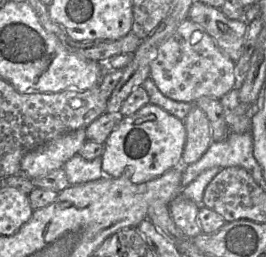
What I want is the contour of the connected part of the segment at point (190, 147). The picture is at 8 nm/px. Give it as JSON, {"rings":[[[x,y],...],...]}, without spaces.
{"rings":[[[192,106],[183,123],[186,127],[187,139],[182,153],[181,164],[186,166],[200,160],[210,148],[213,138],[210,122],[206,114],[198,106]]]}

